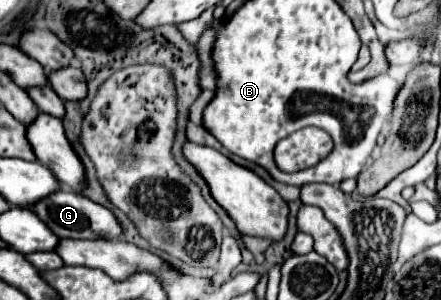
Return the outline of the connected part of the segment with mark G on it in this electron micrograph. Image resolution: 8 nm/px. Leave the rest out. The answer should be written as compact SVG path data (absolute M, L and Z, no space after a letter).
M57 191L51 193L47 197L43 197L41 201L33 203L27 207L29 211L37 213L37 217L41 217L41 221L45 221L45 225L57 235L57 237L69 237L69 239L111 239L117 241L121 237L121 225L115 219L115 215L99 205L93 203L91 199L73 193L73 191Z

